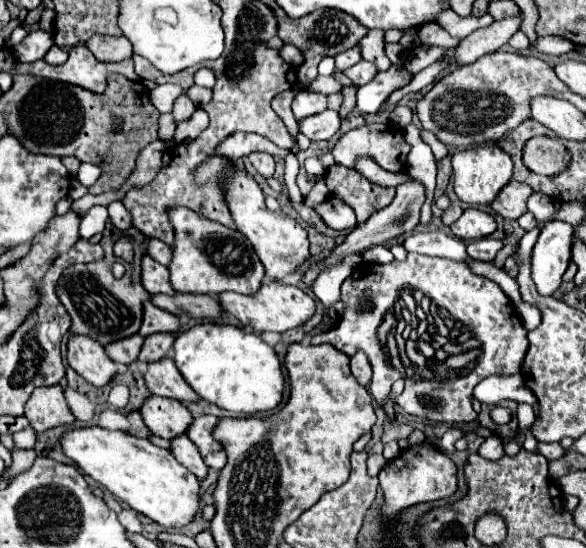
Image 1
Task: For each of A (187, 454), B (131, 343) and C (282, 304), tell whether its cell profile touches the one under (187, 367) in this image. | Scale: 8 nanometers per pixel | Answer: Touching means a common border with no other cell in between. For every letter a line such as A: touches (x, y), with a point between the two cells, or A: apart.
A: apart
B: apart
C: touches (251, 330)

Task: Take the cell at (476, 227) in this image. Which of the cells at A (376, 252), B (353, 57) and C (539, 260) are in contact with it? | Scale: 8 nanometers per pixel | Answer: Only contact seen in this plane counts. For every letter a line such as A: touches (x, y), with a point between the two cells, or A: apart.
A: apart
B: apart
C: apart

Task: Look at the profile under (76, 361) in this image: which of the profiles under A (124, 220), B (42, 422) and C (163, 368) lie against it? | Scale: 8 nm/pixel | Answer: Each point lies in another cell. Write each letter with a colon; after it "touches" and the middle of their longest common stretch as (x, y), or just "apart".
A: apart
B: apart
C: apart

